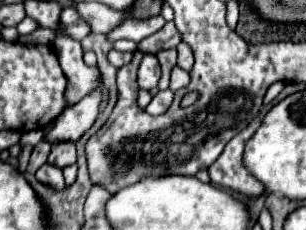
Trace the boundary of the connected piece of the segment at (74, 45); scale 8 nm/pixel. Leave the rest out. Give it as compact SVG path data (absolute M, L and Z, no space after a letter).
M60 37L54 42L54 48L66 79L68 79L68 87L66 87L66 101L68 103L76 103L80 97L88 95L96 83L98 83L98 67L88 67L82 61L82 47L79 41L68 39L68 37Z

